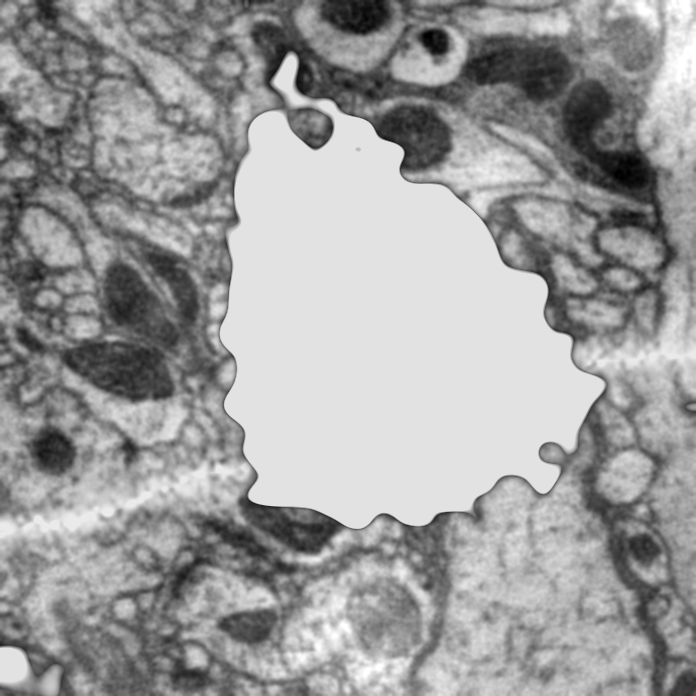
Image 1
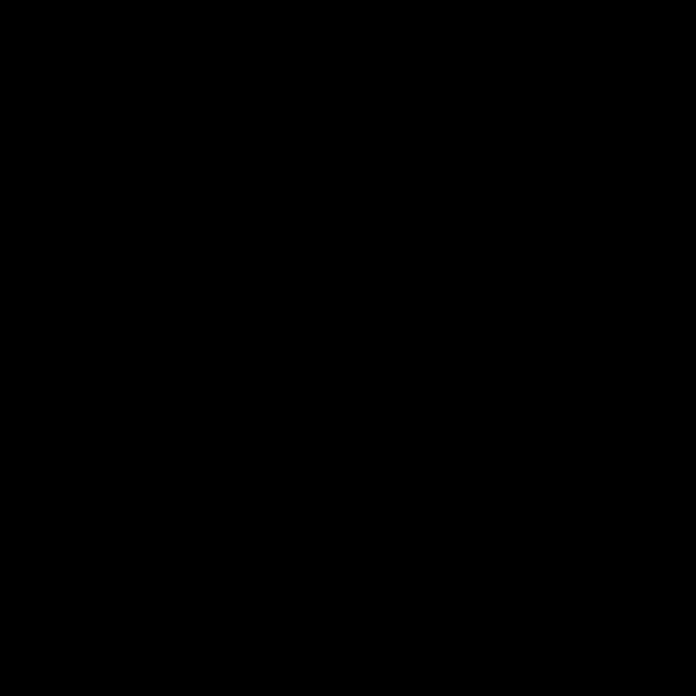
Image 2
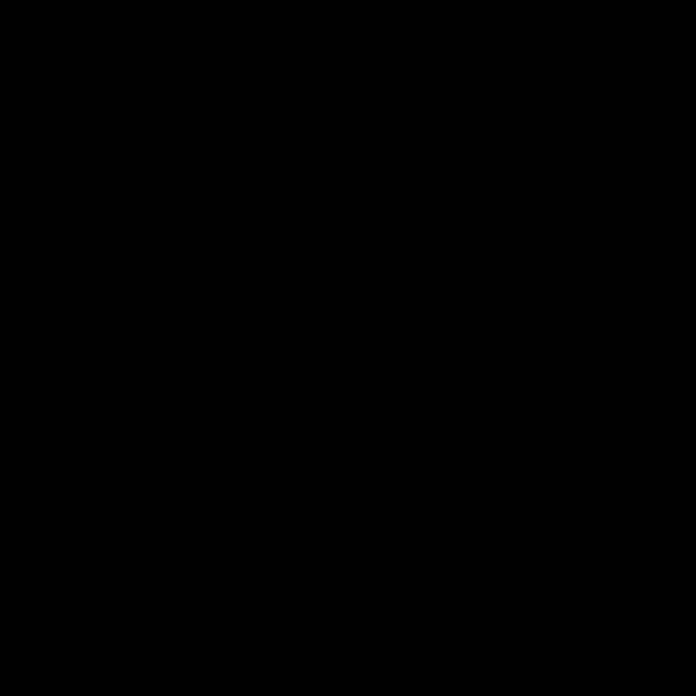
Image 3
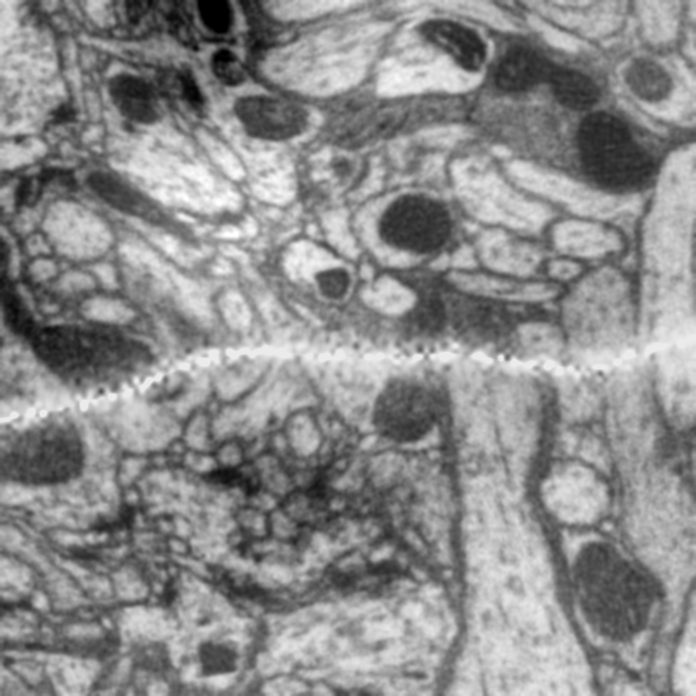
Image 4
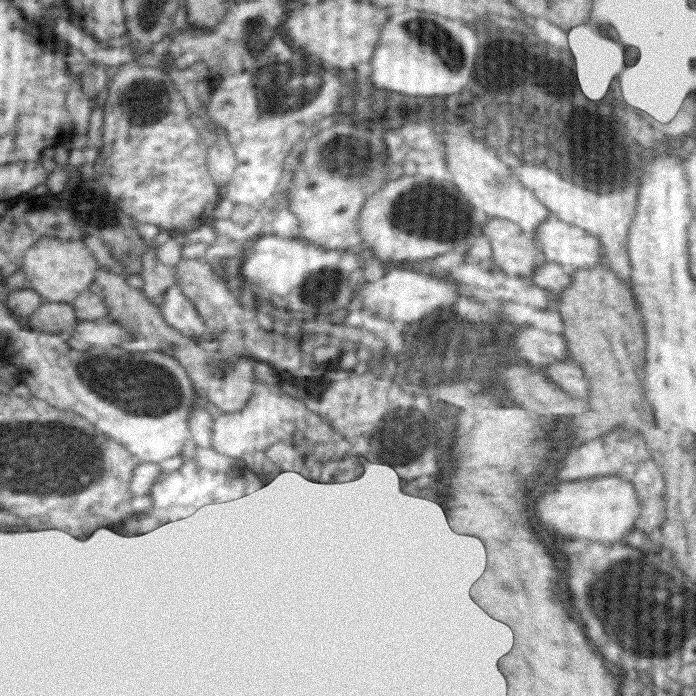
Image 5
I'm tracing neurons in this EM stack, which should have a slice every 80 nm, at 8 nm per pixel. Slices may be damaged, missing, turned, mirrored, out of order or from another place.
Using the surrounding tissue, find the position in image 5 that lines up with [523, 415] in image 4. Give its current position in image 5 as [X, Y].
[547, 436]

